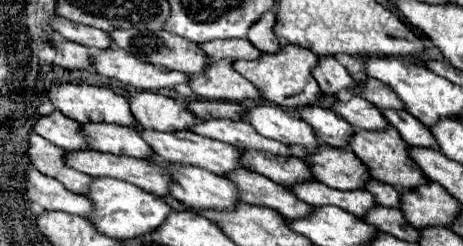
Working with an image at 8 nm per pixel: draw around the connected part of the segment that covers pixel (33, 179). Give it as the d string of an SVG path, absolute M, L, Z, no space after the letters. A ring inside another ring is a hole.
M28 169L28 197L46 211L64 211L80 217L90 217L94 203L78 193L68 191L58 179L42 175L36 169Z

